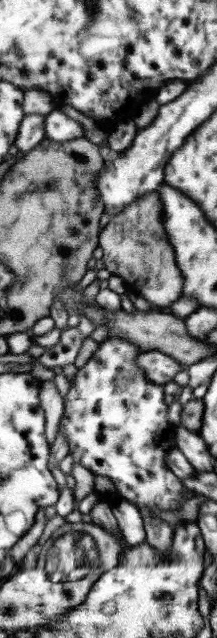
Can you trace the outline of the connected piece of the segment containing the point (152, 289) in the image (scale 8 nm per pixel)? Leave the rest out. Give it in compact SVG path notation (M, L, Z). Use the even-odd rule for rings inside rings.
M159 190L136 199L101 229L99 246L103 249L104 266L112 275L121 276L129 290L140 294L155 309L165 310L184 295L185 278L164 226L163 212L164 200Z

